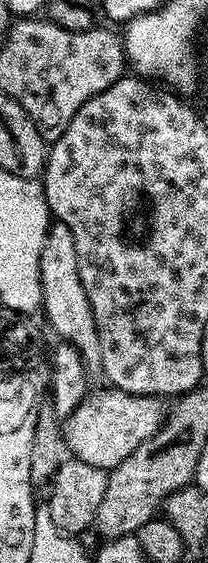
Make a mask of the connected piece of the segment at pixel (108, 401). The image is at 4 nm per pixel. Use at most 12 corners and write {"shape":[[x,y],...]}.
{"shape":[[91,391],[64,422],[69,455],[120,466],[162,429],[157,396]]}

